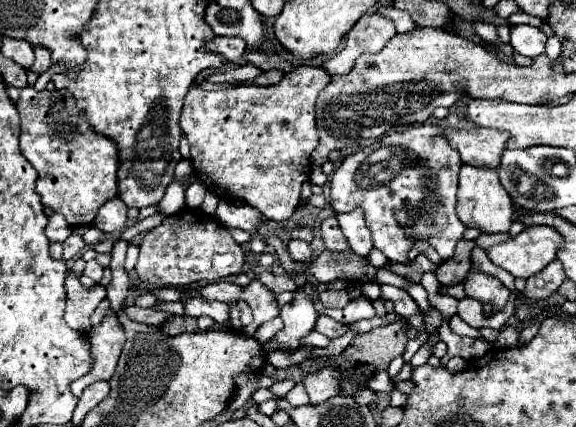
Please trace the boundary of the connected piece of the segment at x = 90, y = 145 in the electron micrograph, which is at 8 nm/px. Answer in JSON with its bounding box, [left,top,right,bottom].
[17,87,117,227]

